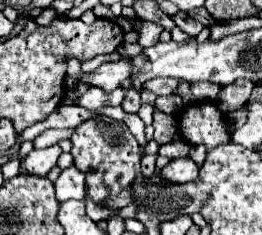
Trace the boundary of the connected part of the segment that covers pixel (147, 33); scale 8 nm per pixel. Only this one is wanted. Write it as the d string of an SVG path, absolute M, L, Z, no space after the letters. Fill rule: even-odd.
M144 22L142 28L138 28L138 44L140 44L142 48L150 48L150 46L158 44L160 32L162 32L162 28L160 28L158 24Z

